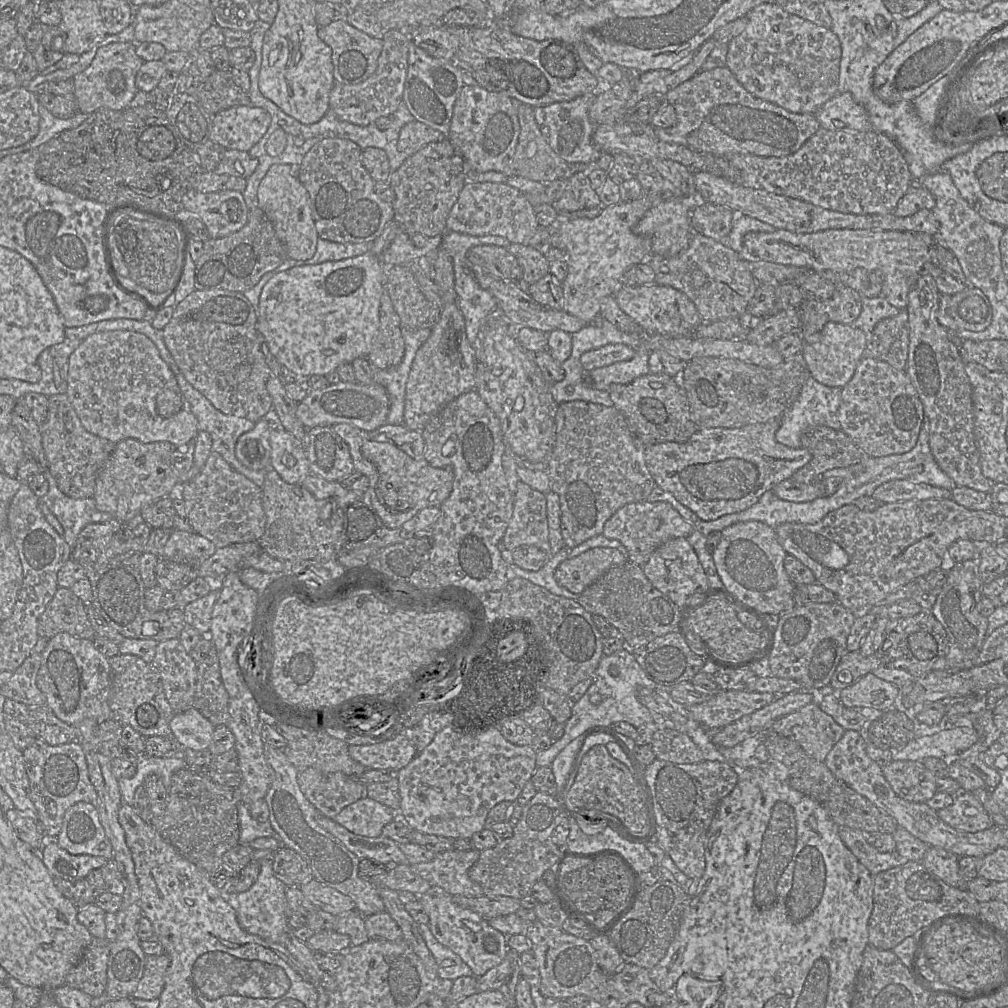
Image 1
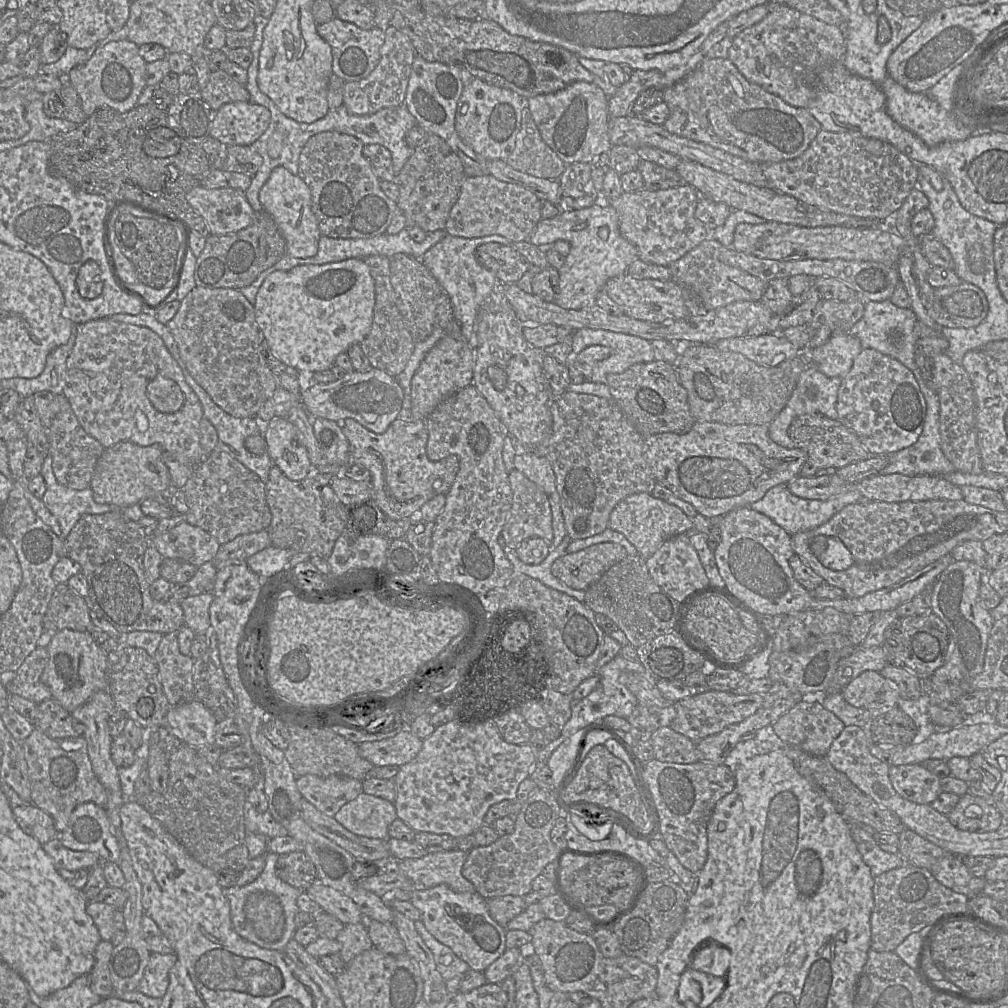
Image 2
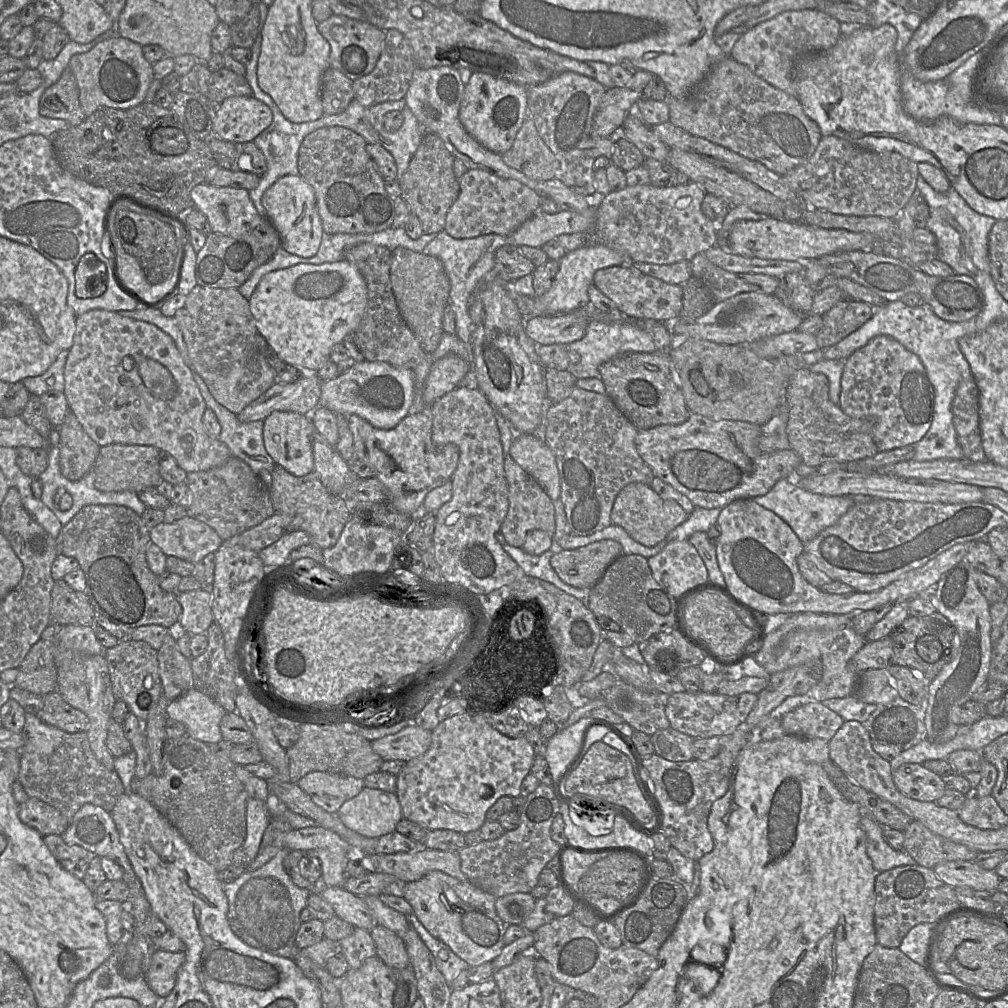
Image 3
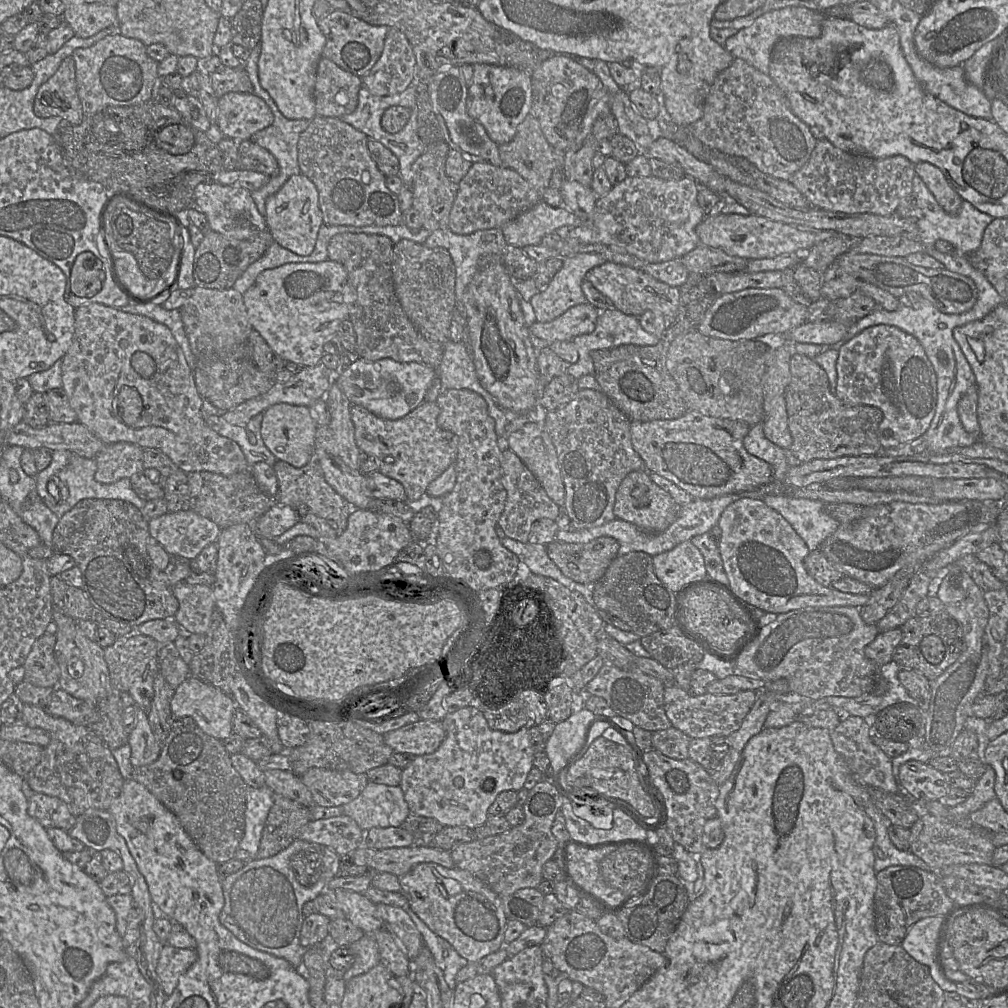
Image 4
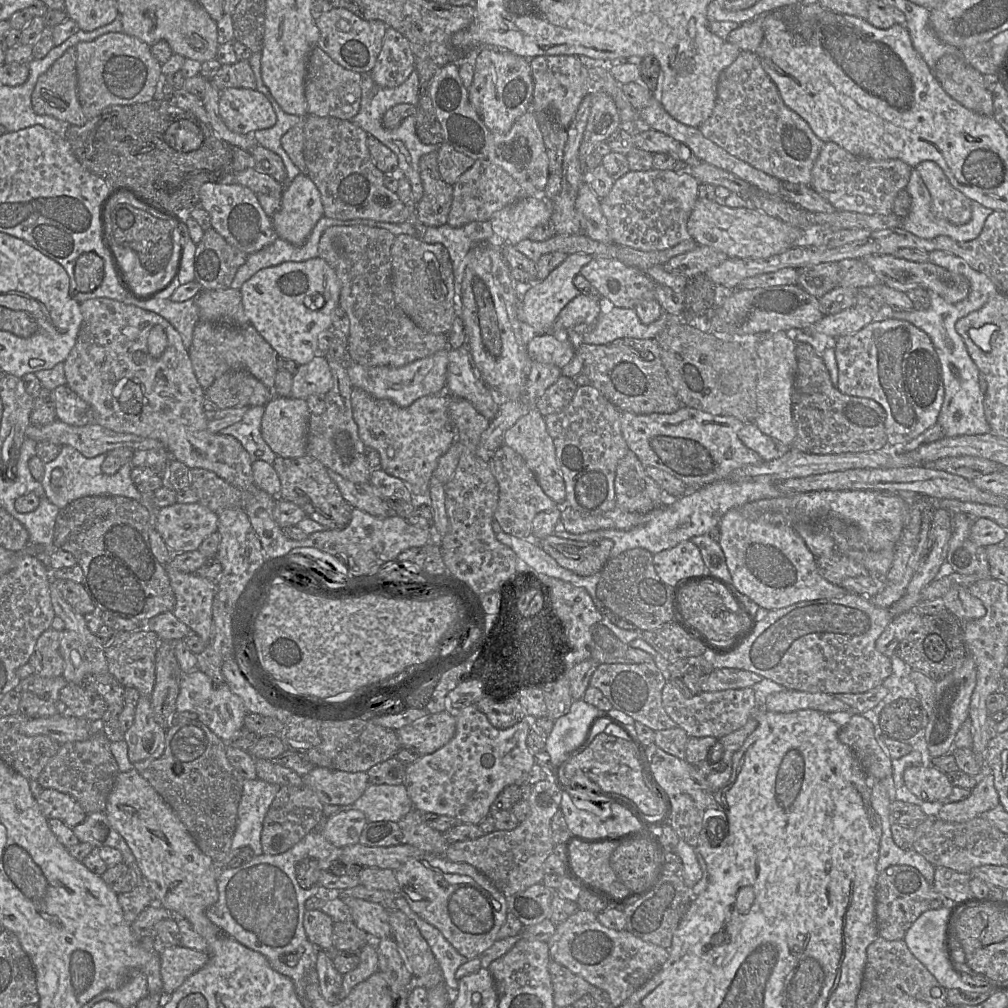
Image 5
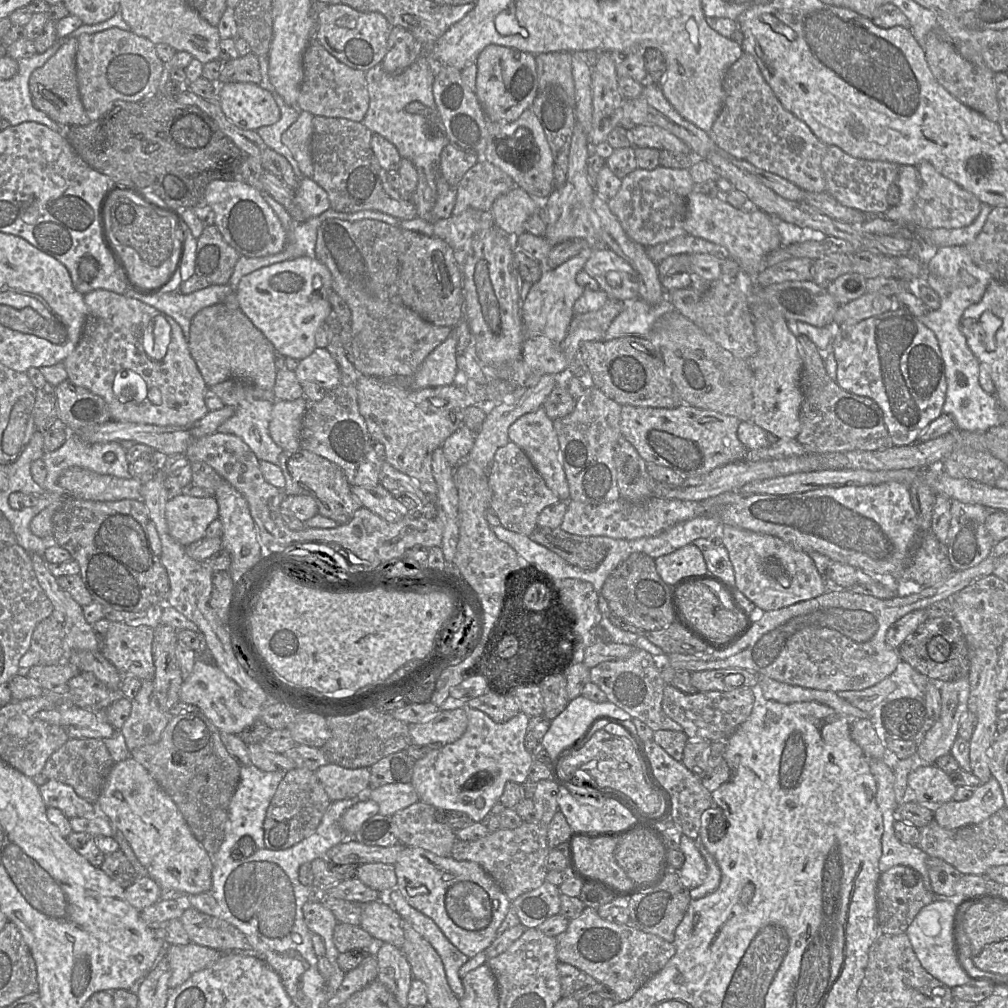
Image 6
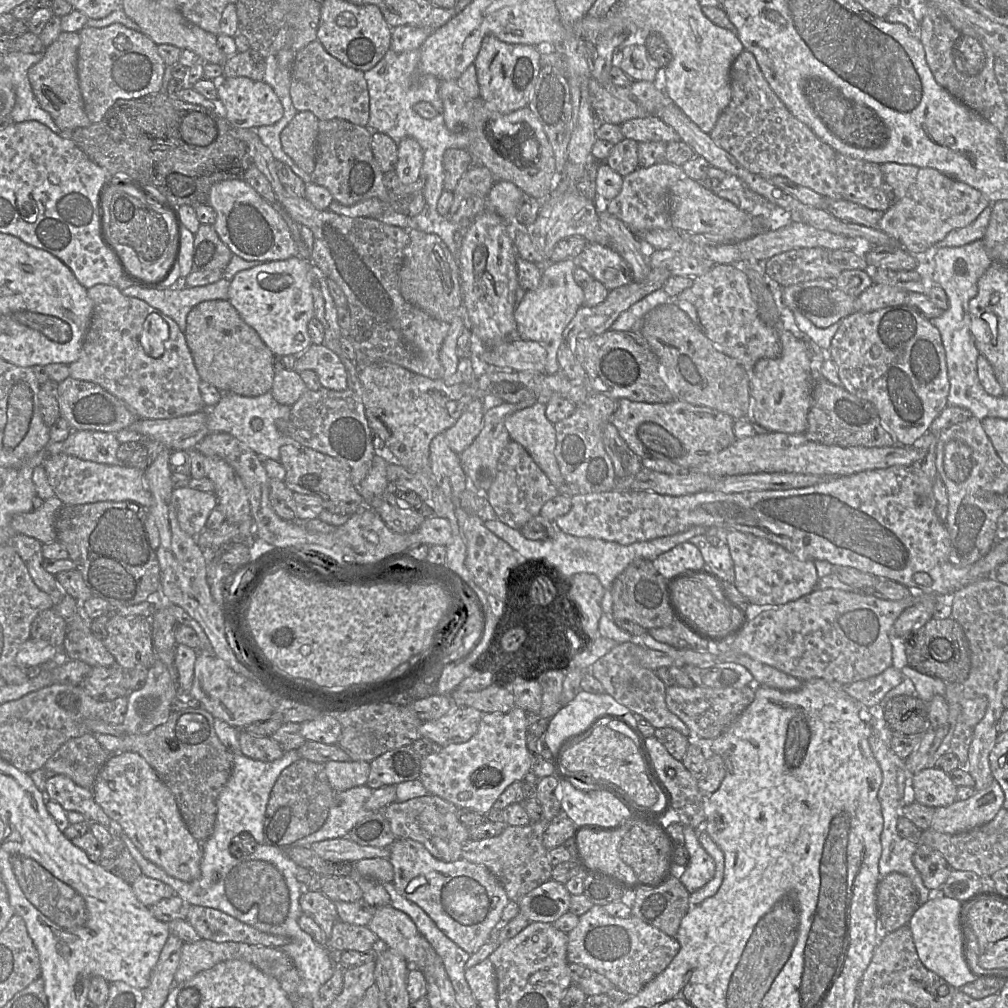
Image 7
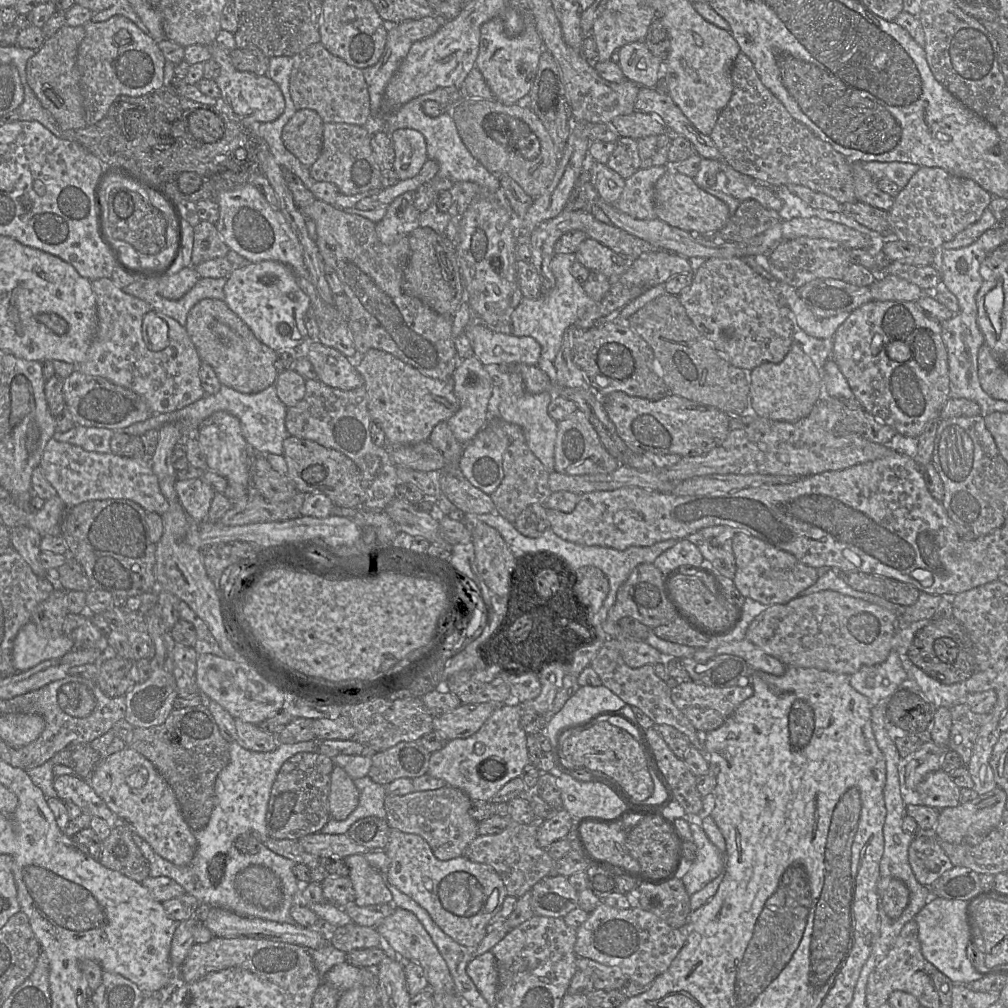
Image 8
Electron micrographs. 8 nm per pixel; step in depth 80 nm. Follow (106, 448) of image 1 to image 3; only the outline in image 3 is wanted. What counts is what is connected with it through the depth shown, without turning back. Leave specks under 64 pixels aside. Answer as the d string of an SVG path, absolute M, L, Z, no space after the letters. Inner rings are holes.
M70 411L63 423L52 430L50 445L59 448L59 466L62 475L78 481L93 469L100 446L95 443Z

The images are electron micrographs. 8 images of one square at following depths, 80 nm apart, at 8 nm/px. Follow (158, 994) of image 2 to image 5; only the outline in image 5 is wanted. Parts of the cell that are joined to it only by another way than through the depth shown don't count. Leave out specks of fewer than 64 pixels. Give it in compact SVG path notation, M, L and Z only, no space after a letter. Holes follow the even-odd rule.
M182 946L162 947L160 975L165 999L172 995L189 976L203 968L209 961L209 955Z

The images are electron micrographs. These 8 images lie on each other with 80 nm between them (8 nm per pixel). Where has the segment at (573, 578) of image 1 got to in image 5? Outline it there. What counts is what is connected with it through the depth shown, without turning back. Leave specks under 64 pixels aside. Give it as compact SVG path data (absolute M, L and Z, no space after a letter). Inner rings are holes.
M555 534L535 541L561 567L579 576L601 572L613 548L613 542L609 539L586 543L564 539Z

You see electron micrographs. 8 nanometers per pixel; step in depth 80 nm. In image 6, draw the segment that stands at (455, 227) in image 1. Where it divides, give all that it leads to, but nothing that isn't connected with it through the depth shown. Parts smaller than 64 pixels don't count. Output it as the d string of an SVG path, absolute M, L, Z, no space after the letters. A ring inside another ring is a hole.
M480 159L456 187L452 215L459 215L469 208L490 211L496 199L513 187L518 186L507 174L485 159Z

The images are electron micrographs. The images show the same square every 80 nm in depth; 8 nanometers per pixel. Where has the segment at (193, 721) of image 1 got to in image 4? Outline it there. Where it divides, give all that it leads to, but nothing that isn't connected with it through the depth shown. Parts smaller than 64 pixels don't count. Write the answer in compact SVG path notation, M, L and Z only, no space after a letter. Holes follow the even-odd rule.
M193 675L176 688L170 707L172 715L191 717L199 728L214 738L224 740L233 733L232 720L237 706L232 695Z

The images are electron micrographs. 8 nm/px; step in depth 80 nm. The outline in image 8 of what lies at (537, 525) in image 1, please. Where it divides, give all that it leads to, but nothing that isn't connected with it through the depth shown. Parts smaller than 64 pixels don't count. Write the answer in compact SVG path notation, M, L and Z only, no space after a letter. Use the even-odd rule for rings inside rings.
M514 441L508 445L503 456L503 471L504 477L490 497L498 514L511 523L514 523L518 515L528 506L543 505L552 494L548 487L550 473L533 454L526 442Z

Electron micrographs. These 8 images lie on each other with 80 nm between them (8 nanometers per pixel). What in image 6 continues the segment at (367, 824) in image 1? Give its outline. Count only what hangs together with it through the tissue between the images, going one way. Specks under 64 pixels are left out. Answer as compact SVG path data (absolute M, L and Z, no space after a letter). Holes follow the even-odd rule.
M391 783L375 789L368 787L364 796L375 801L379 805L379 813L387 816L419 801L418 793L411 783Z

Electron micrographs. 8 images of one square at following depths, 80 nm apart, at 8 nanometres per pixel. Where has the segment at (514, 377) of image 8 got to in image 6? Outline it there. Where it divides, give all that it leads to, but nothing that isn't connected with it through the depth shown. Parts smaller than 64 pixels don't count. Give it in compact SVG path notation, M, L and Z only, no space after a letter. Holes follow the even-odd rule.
M543 407L535 412L523 415L516 420L508 430L509 440L519 446L530 459L541 475L548 488L553 491L560 501L569 501L569 485L563 466L559 459L559 440L551 420Z

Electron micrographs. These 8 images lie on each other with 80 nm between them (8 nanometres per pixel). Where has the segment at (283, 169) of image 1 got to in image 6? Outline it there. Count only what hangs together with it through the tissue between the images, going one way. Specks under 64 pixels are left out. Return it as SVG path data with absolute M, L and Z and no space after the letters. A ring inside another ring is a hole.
M307 177L299 180L295 197L296 204L306 220L318 217L331 207L326 191Z

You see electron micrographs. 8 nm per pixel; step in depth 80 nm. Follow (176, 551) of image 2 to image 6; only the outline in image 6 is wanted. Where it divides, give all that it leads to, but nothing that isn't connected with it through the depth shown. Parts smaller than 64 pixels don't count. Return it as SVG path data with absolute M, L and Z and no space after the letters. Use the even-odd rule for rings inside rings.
M180 494L166 504L165 515L170 535L187 547L205 537L209 524L218 518L215 496L193 497Z

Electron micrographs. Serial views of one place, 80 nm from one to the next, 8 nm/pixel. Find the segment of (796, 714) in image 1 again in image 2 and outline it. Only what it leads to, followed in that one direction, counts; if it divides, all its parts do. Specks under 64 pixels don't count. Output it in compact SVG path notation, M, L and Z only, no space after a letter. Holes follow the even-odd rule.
M800 701L773 724L774 733L786 744L825 757L844 723L818 702Z

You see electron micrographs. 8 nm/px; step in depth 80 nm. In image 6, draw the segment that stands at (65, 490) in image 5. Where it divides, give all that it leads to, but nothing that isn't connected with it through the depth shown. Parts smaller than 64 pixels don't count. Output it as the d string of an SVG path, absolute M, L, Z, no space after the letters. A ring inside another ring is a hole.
M69 434L64 444L55 451L46 452L42 457L47 469L47 477L45 481L45 490L58 496L65 498L67 495L58 484L58 478L61 473L70 467L81 467L99 474L107 474L118 478L130 478L128 471L128 460L126 458L126 450L119 442L113 441L108 443L86 443L74 434ZM105 453L113 453L115 460L107 463L104 460Z

